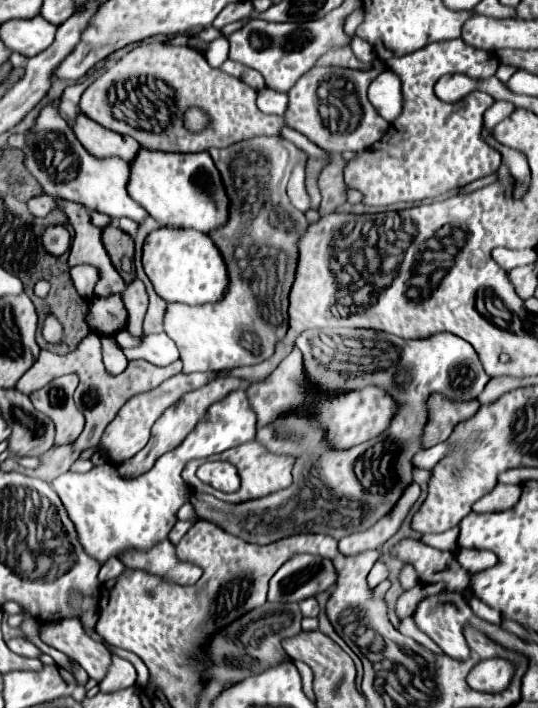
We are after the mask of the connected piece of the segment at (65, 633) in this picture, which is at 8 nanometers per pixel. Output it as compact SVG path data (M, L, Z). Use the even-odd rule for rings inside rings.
M79 619L47 623L41 627L41 637L53 637L53 647L83 665L91 679L101 683L101 679L107 675L111 653L83 631Z

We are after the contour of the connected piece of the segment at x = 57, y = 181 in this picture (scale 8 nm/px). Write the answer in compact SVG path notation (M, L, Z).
M47 103L35 125L25 135L25 169L31 173L45 195L55 195L67 201L85 205L89 211L99 211L109 217L129 217L141 223L147 211L127 195L129 165L123 159L95 159L75 137L67 121L57 113L55 103Z

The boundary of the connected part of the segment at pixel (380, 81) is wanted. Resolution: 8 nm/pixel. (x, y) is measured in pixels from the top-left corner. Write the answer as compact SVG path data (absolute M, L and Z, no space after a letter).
M383 71L369 85L369 101L389 123L401 113L401 81L393 71Z

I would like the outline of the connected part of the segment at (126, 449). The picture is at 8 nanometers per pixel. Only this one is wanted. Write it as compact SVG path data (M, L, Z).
M179 373L179 375L173 375L171 379L163 381L163 383L161 383L159 387L155 387L153 391L149 391L149 393L139 393L139 395L135 395L133 399L129 399L129 403L121 407L121 411L119 411L117 417L107 425L107 429L103 431L103 437L101 437L101 449L107 453L109 463L121 465L121 463L125 463L127 459L135 457L135 455L147 445L149 429L151 429L151 425L161 417L161 413L163 413L167 407L175 405L175 403L181 399L181 395L203 387L207 381L209 381L209 375L207 375L207 373L189 373L189 375Z

